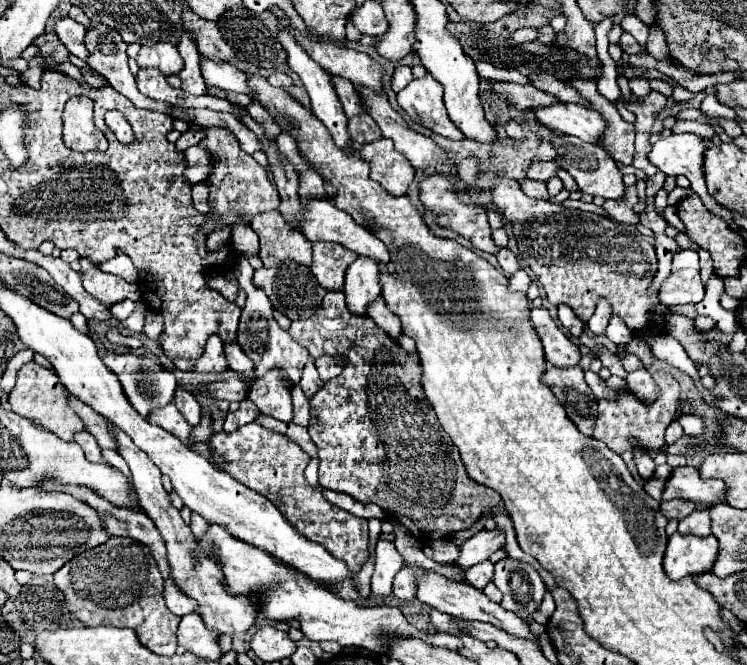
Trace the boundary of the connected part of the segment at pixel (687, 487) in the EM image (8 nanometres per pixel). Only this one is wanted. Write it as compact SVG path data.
M675 467L665 483L663 501L685 499L699 505L715 505L725 499L725 483L719 479L703 479L695 467Z

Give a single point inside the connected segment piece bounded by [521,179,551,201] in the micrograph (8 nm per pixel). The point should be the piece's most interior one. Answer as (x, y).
(529, 188)

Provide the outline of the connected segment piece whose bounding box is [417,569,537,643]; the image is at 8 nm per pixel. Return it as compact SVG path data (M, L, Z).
M419 569L419 571L417 571L417 599L419 599L421 603L427 603L429 607L441 611L441 613L451 615L451 617L475 619L475 621L491 623L491 625L507 631L507 633L513 635L513 637L521 637L521 639L529 639L529 641L535 641L535 643L537 643L537 637L531 635L527 621L519 619L519 615L515 615L513 611L507 611L507 609L499 607L499 603L491 601L483 591L477 591L475 587L471 587L471 585L467 585L467 583L455 583L455 581L449 581L449 579L441 577L441 575L435 575L435 573L431 573L431 571Z

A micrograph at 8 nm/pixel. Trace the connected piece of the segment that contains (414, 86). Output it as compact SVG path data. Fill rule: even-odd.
M427 73L421 79L413 79L403 91L397 93L397 103L405 113L433 133L451 141L461 141L465 135L451 123L443 105L443 87Z

